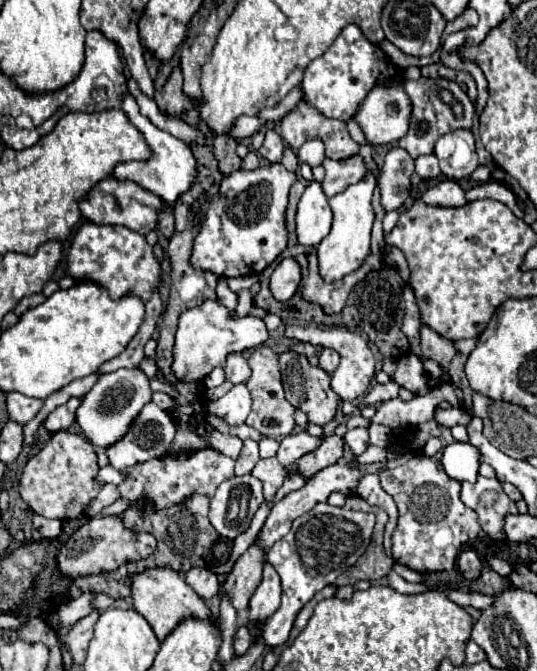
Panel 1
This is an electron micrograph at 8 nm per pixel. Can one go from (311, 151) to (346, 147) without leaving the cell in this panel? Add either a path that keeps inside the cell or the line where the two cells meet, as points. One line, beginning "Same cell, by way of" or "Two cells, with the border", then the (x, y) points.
Two cells, with the border (296, 152), (298, 152), (303, 143), (306, 143), (307, 141), (313, 139), (320, 139), (323, 142), (325, 148), (326, 158)

